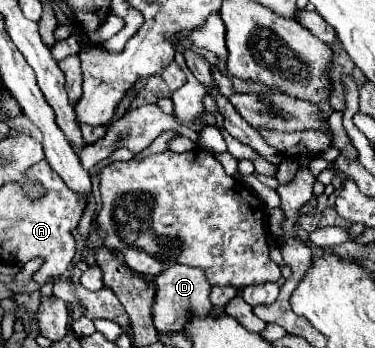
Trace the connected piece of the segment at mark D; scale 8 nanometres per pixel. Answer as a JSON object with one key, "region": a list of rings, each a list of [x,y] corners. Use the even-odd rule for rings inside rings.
{"region":[[[173,264],[171,268],[163,270],[155,278],[155,302],[153,302],[153,322],[159,332],[181,332],[183,324],[187,320],[187,314],[201,314],[207,316],[213,308],[209,296],[213,290],[213,284],[207,280],[203,268],[187,266],[187,264]]]}

